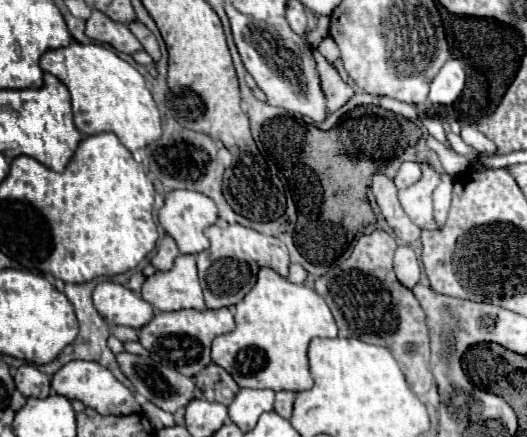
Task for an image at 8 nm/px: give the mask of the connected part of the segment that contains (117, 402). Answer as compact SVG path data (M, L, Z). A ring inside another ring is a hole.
M70 361L58 373L54 373L52 389L58 395L82 401L86 407L98 411L100 415L134 415L142 413L140 403L134 399L130 389L122 385L106 367L100 367L94 361Z

